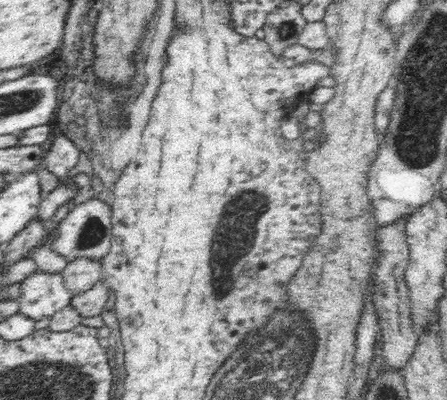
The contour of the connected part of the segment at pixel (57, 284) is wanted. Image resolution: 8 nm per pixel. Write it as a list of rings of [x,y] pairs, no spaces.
[[[33,272],[24,279],[19,288],[18,304],[23,316],[39,322],[50,318],[61,308],[70,304],[72,292],[64,285],[61,273]]]

